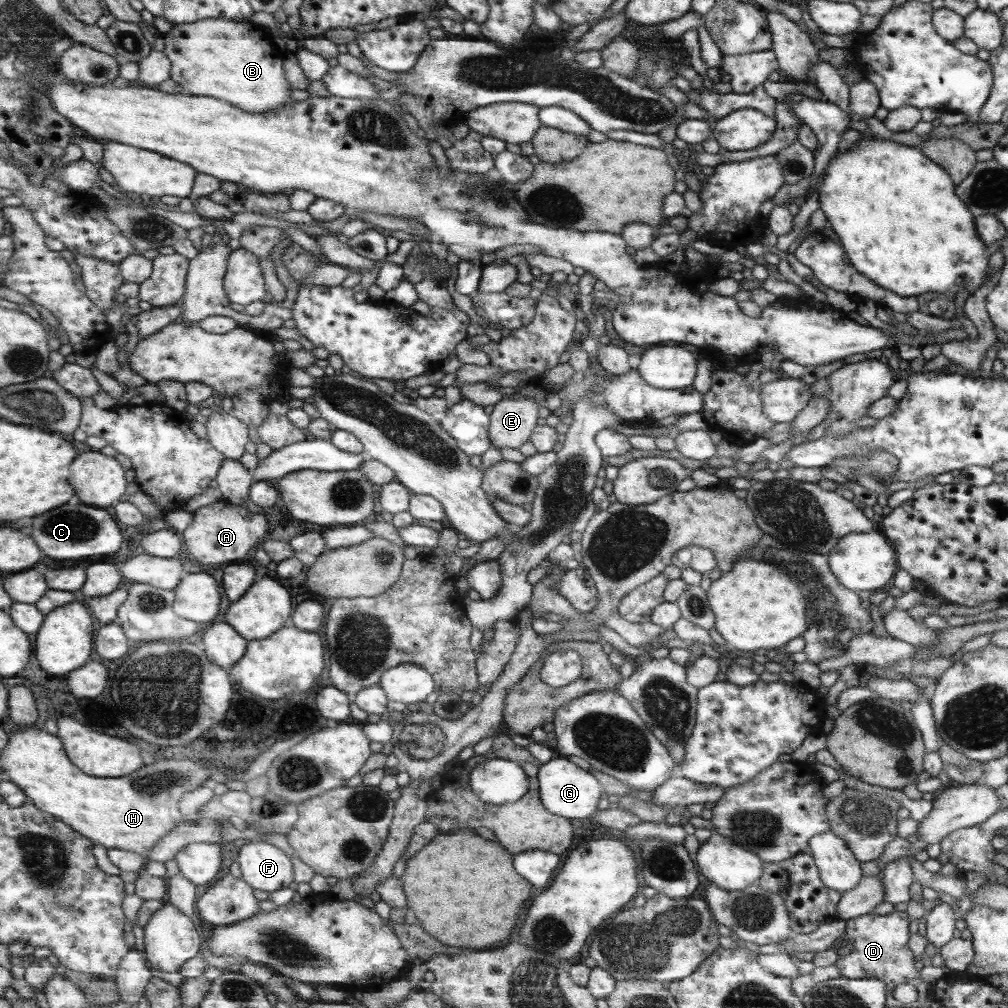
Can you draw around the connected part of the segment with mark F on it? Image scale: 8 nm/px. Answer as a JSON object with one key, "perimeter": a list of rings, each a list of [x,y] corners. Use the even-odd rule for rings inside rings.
{"perimeter":[[[251,838],[251,842],[243,846],[240,850],[238,864],[242,872],[242,877],[257,890],[265,892],[275,892],[289,888],[294,881],[294,863],[291,857],[287,856],[283,849],[273,845],[272,840],[258,840]]]}

